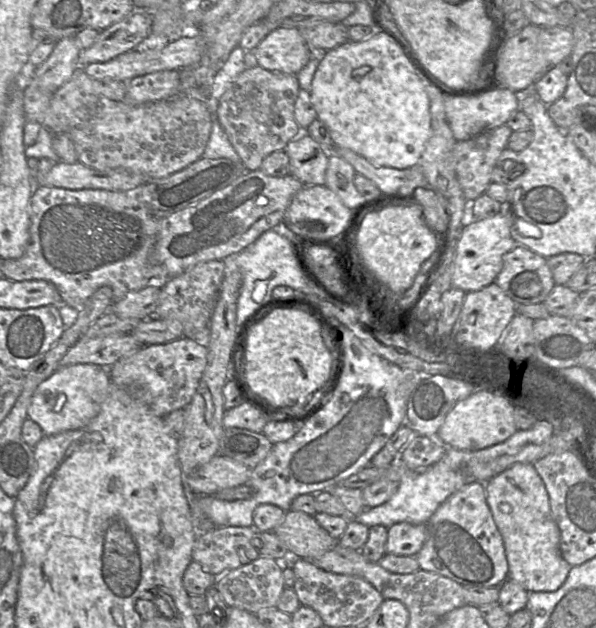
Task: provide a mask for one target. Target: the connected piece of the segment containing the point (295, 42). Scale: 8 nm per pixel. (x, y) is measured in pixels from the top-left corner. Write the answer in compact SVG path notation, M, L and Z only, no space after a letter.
M277 28L254 49L258 66L297 75L313 56L313 51L297 28Z

